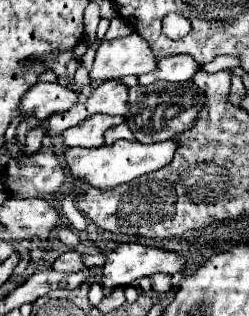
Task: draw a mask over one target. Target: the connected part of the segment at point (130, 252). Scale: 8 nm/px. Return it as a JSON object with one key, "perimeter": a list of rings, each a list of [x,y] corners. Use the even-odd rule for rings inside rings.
{"perimeter":[[[119,244],[107,254],[101,286],[105,294],[109,294],[115,288],[131,286],[137,278],[151,276],[155,272],[175,274],[183,270],[183,266],[185,260],[173,252],[141,244]]]}

